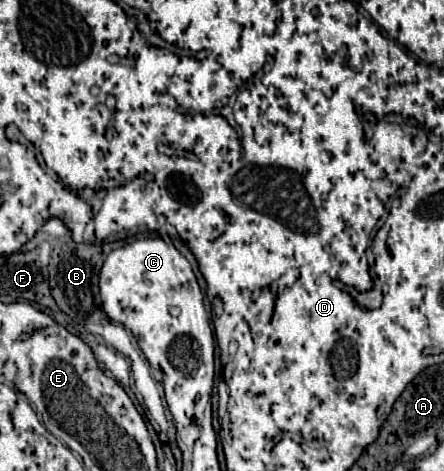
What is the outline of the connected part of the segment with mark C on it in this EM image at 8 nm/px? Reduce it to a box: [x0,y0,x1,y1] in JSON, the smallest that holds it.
[99,239,215,431]

